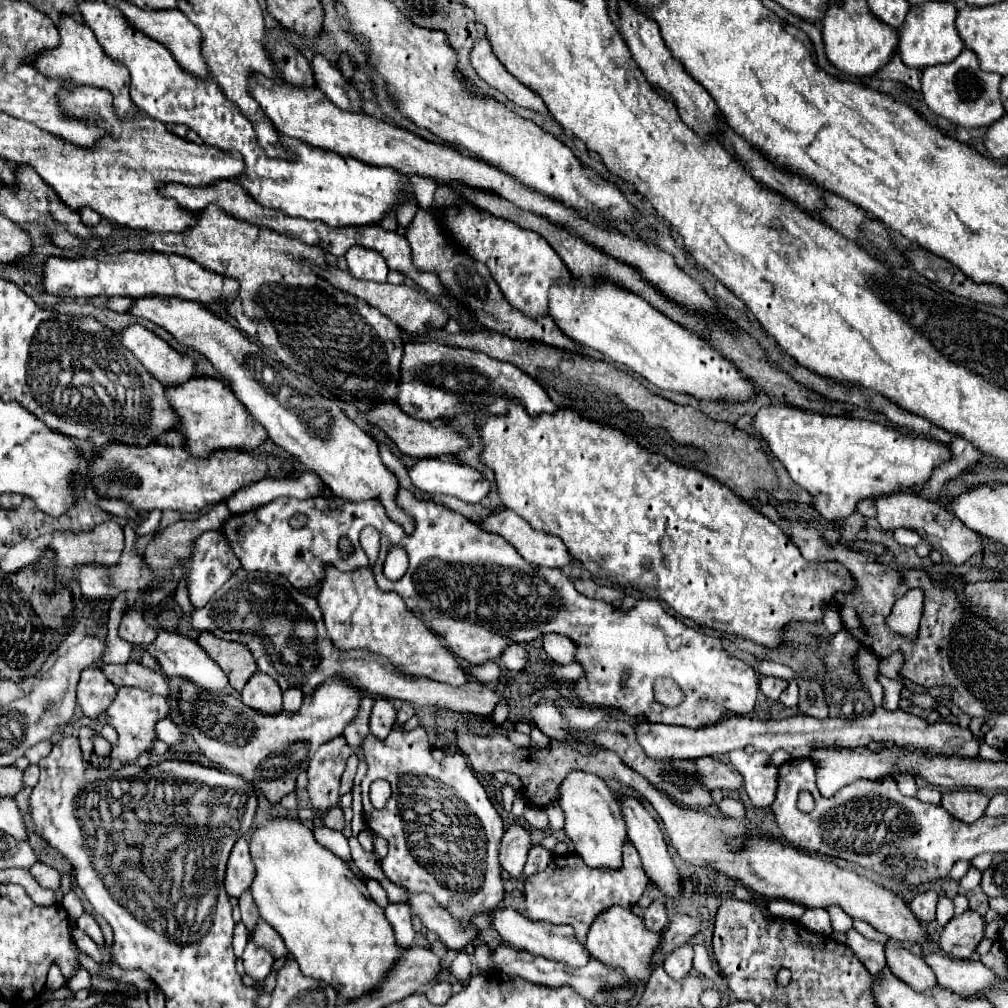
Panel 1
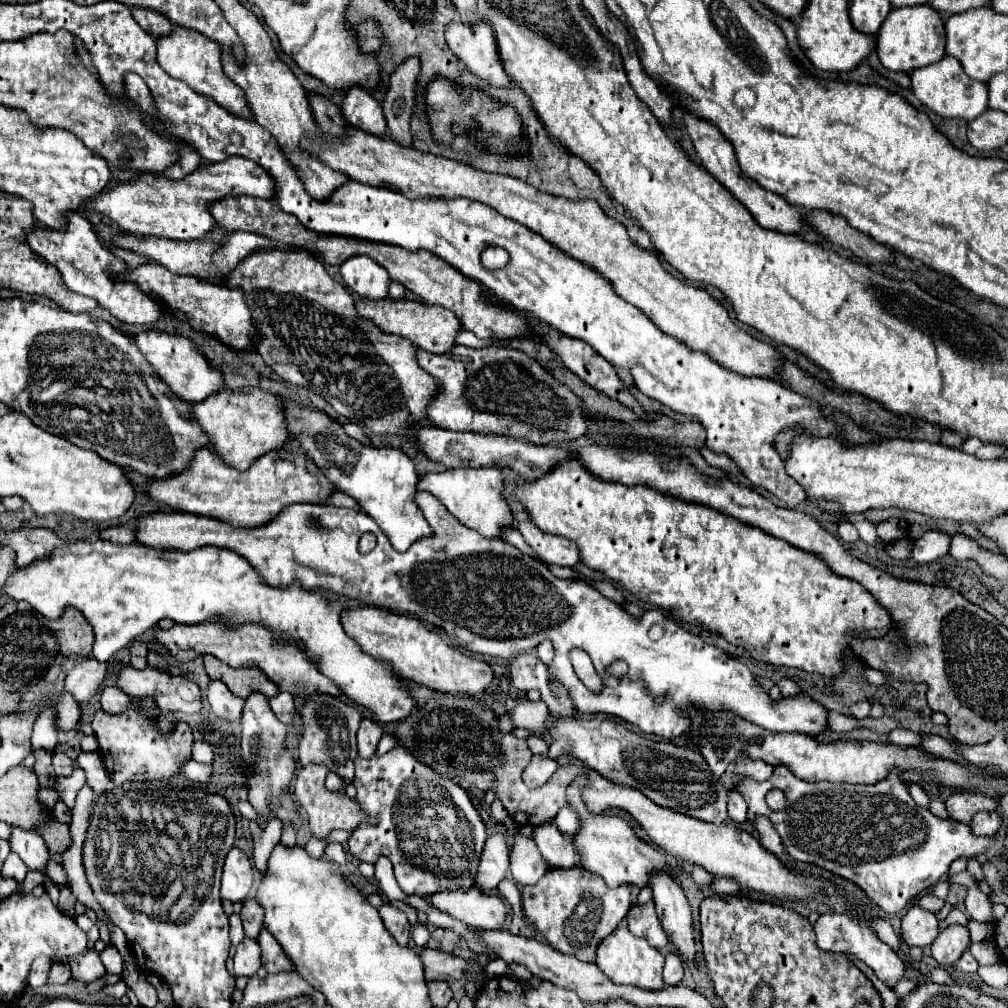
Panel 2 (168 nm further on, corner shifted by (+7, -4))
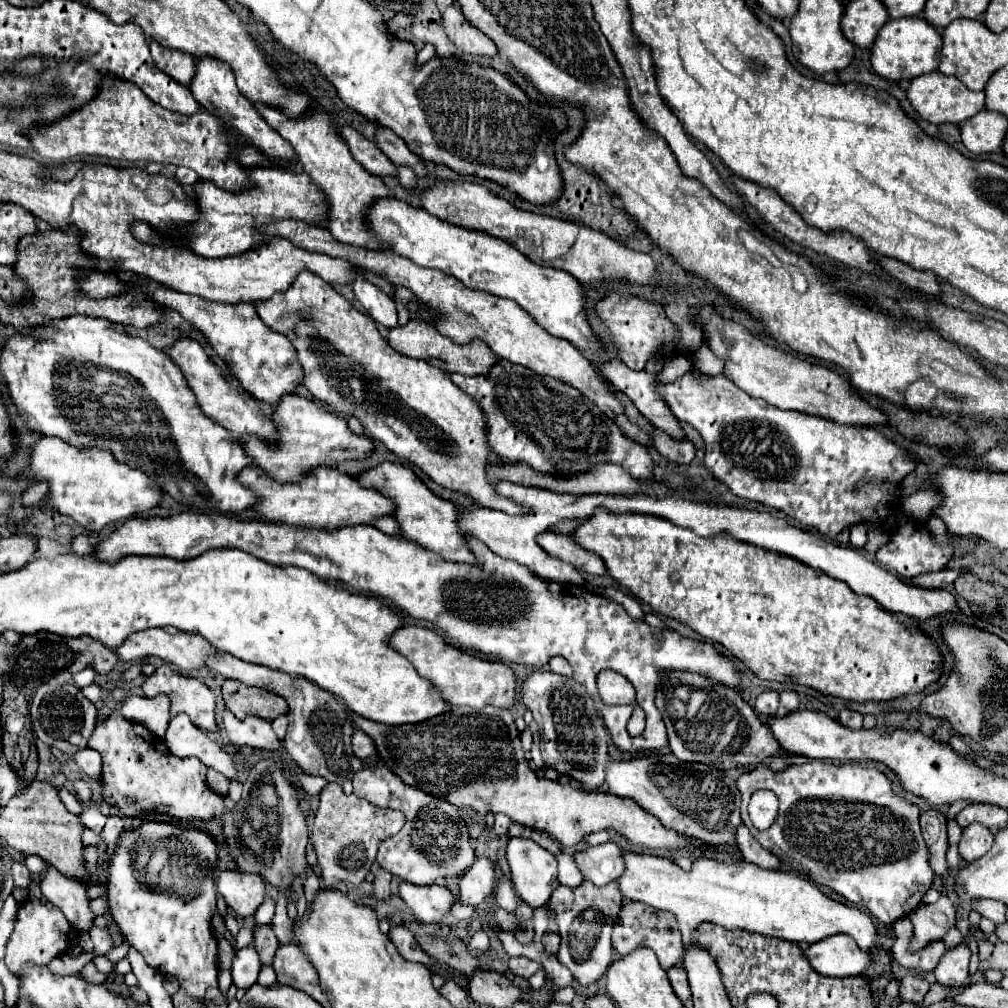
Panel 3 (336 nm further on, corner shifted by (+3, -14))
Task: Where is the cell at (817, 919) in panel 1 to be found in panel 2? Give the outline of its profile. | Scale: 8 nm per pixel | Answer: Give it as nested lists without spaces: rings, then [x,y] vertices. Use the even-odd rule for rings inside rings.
[[[822,914],[816,924],[814,924],[814,934],[816,934],[816,944],[822,952],[834,952],[834,954],[844,954],[848,958],[858,958],[866,966],[870,966],[876,976],[886,984],[894,986],[898,980],[904,978],[906,964],[896,956],[896,952],[878,940],[878,936],[864,924],[858,924],[856,920],[844,916],[844,914]]]

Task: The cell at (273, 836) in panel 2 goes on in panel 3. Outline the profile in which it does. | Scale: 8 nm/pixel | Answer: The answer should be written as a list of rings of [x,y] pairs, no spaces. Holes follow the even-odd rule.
[[[266,896],[264,902],[260,904],[260,908],[254,914],[256,924],[270,924],[272,918],[274,918],[274,908],[276,908],[276,902],[270,896]]]

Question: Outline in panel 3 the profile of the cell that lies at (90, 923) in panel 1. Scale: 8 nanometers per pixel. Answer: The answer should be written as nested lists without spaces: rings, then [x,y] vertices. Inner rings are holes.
[[[92,928],[90,930],[90,938],[94,942],[94,954],[98,956],[104,956],[110,948],[112,948],[112,938],[108,934],[108,930],[102,930],[102,928]]]

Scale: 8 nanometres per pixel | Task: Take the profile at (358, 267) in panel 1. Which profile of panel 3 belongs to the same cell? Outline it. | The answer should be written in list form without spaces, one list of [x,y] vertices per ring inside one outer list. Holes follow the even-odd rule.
[[[356,274],[352,282],[352,290],[360,306],[366,310],[366,314],[372,316],[378,324],[386,328],[394,328],[398,324],[394,298],[384,294],[374,282],[368,282],[362,274]]]

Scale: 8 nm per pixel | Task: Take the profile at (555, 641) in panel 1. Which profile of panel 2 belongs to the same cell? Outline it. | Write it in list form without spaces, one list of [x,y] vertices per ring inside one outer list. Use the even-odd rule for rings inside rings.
[[[544,640],[544,642],[536,648],[536,652],[538,652],[538,658],[540,658],[544,664],[550,664],[552,658],[554,658],[554,646],[552,646],[552,642],[548,642],[548,640]]]

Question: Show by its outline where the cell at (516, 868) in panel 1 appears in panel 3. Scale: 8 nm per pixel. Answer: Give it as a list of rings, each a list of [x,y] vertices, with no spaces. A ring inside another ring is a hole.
[[[480,856],[472,868],[466,870],[466,874],[460,878],[458,884],[458,898],[462,904],[478,906],[486,902],[498,886],[496,876],[496,864],[488,856]]]

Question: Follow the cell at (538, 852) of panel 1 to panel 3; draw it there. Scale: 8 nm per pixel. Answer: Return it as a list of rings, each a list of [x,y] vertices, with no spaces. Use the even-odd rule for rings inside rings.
[[[510,838],[506,860],[520,898],[532,908],[544,906],[558,886],[556,858],[530,838]]]

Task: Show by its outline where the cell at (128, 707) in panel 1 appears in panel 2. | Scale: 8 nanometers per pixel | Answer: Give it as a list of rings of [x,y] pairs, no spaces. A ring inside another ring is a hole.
[[[98,710],[94,714],[92,728],[100,744],[100,756],[110,778],[116,784],[170,780],[191,759],[194,736],[186,722],[178,722],[174,734],[166,738],[160,734],[156,720],[144,720],[144,716],[140,716],[136,710],[128,710],[122,714],[108,714],[104,710]]]

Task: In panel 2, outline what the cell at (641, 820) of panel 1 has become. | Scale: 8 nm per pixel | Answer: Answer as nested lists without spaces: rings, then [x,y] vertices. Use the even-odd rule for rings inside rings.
[[[656,874],[652,878],[652,894],[656,912],[668,940],[676,946],[678,954],[688,962],[696,964],[696,944],[694,944],[694,928],[692,928],[692,912],[684,890],[680,884],[668,874]]]

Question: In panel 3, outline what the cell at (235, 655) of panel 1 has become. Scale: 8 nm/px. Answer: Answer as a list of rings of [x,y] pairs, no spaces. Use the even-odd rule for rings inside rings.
[[[224,680],[222,696],[226,708],[236,716],[258,716],[264,720],[274,720],[280,714],[288,712],[288,704],[278,694],[272,694],[262,688],[252,688],[236,680]]]

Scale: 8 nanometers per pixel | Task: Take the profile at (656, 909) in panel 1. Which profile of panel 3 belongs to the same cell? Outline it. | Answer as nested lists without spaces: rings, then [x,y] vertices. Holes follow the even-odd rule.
[[[626,904],[622,906],[620,918],[616,920],[616,928],[612,934],[614,948],[620,952],[620,956],[626,956],[628,952],[632,952],[638,946],[648,946],[654,950],[654,954],[658,956],[658,962],[664,970],[672,968],[682,958],[682,938],[680,938],[680,930],[674,922],[674,916],[670,912],[662,912],[662,910],[654,910],[650,914],[646,906],[644,906],[644,910],[638,910],[638,908],[640,906],[626,906]]]

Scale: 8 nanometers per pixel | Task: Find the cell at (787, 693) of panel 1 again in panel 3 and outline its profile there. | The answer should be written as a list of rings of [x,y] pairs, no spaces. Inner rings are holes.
[[[762,692],[754,708],[760,716],[774,716],[778,710],[778,692]]]

